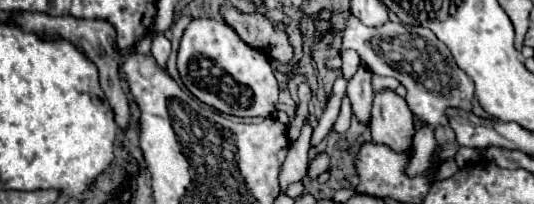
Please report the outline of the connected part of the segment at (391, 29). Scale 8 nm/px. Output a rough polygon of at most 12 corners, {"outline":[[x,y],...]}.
{"outline":[[349,16],[339,52],[405,86],[423,122],[405,174],[435,166],[447,108],[473,110],[473,80],[429,28]]}

